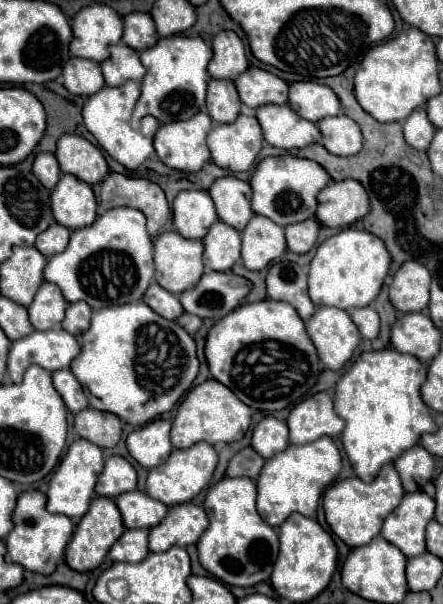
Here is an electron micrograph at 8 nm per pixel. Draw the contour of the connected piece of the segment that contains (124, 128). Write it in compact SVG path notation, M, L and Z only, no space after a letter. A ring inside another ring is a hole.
M125 82L123 86L103 86L83 106L83 122L97 142L125 168L137 168L145 158L153 154L153 134L159 122L153 116L141 118L139 128L131 128L131 114L139 98L139 82Z

